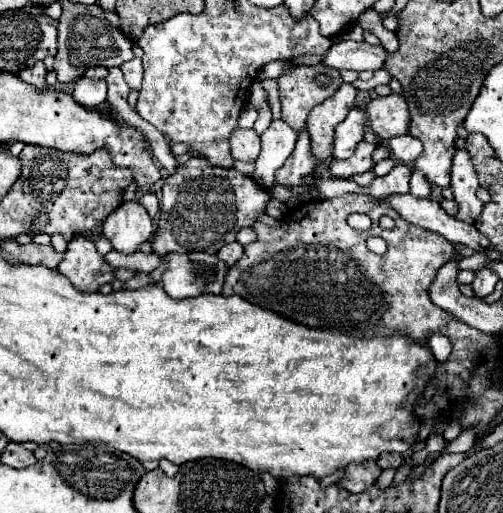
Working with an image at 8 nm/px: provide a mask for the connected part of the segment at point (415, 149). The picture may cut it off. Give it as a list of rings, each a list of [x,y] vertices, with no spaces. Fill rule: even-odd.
[[[401,134],[401,136],[393,136],[389,140],[389,148],[391,148],[391,154],[397,158],[397,160],[403,160],[405,164],[413,164],[413,160],[421,154],[423,146],[417,138],[413,138],[411,134]]]

